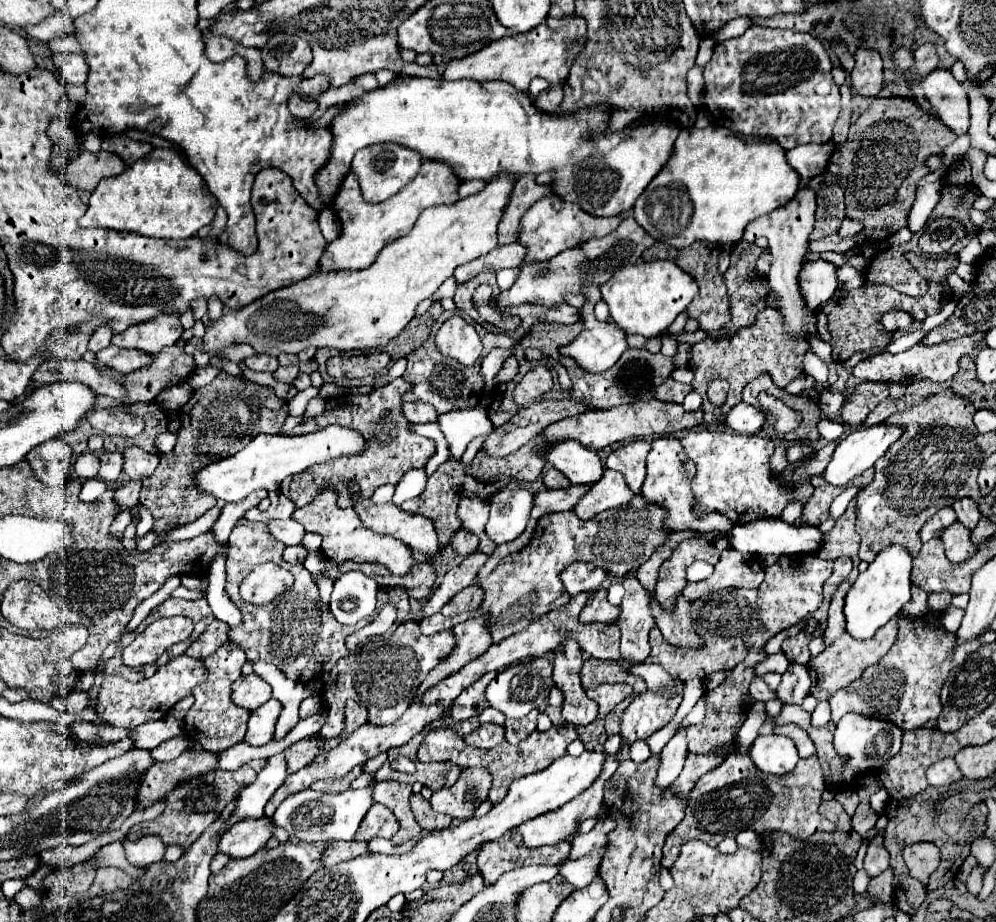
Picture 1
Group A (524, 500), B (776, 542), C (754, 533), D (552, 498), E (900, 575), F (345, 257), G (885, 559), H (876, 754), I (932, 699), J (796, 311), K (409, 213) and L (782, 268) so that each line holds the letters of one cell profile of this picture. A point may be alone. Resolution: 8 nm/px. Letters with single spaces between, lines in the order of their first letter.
A
B C
D
E G
F K
H
I
J L

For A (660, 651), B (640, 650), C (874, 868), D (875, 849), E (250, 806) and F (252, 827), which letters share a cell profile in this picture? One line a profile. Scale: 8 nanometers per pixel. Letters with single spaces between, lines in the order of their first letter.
A
B
C D
E
F

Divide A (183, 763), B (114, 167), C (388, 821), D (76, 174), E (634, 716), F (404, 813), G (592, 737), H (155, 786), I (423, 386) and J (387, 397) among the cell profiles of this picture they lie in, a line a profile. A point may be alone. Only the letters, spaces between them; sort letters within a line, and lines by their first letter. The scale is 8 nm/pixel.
A H
B D
C
E
F
G
I
J

